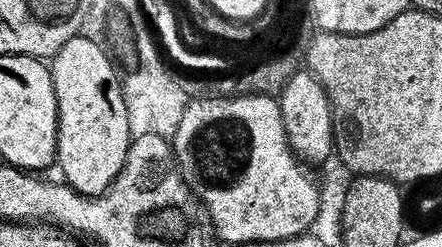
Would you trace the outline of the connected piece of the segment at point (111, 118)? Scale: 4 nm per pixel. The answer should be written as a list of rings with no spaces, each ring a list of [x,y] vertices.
[[[85,34],[73,36],[64,46],[57,52],[56,56],[51,60],[51,71],[53,74],[53,85],[55,86],[55,98],[57,99],[57,159],[56,167],[61,167],[64,183],[74,188],[77,192],[82,192],[84,196],[97,196],[100,192],[106,192],[113,185],[113,179],[121,173],[121,167],[125,161],[125,155],[129,153],[131,143],[131,135],[128,126],[128,110],[124,105],[124,94],[122,92],[122,81],[117,76],[114,61],[111,59],[110,53],[106,51],[100,44],[95,41],[88,40]]]

